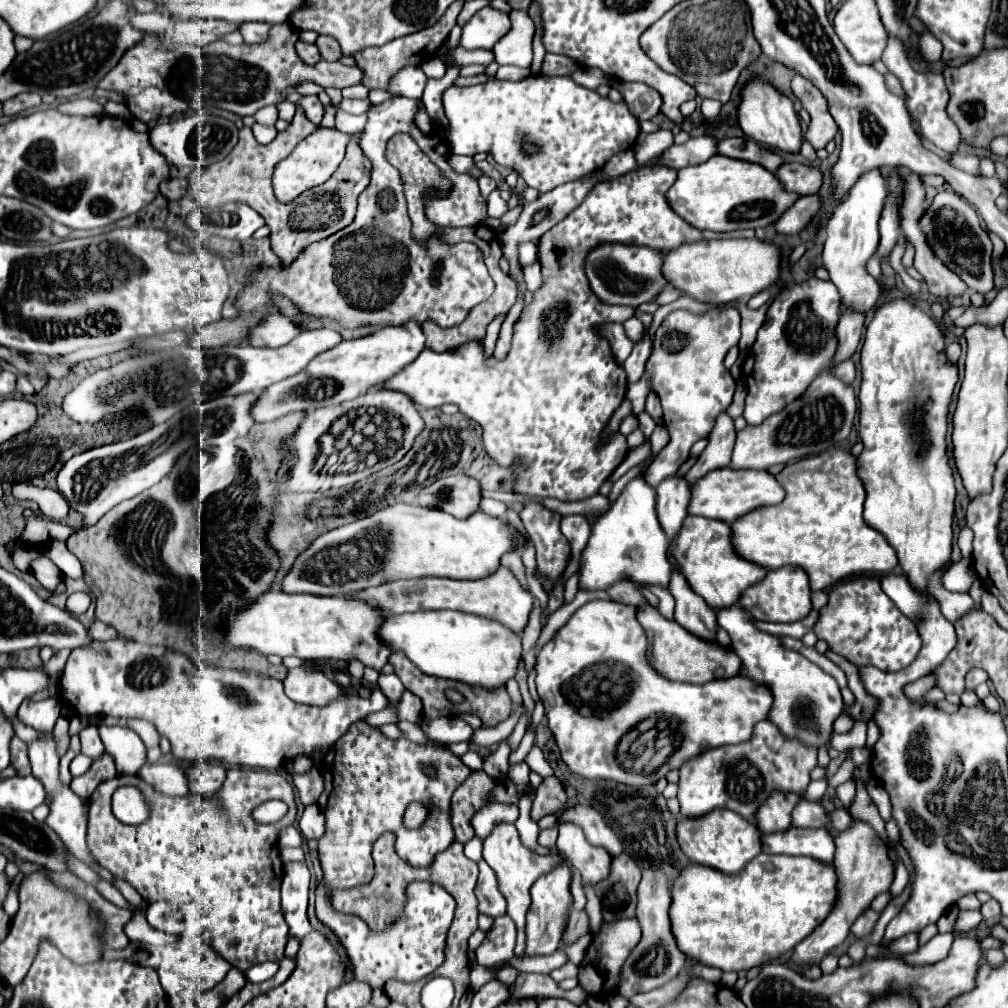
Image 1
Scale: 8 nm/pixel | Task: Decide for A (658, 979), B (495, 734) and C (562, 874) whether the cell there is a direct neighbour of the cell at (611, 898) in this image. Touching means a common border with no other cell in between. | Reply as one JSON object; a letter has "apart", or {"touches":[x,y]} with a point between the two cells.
{"A":{"touches":[636,892]},"B":"apart","C":"apart"}

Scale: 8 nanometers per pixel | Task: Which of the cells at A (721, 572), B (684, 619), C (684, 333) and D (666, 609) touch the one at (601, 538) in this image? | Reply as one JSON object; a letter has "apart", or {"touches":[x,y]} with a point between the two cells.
{"A":{"touches":[667,556]},"B":{"touches":[670,579]},"C":{"touches":[647,480]},"D":{"touches":[657,586]}}

